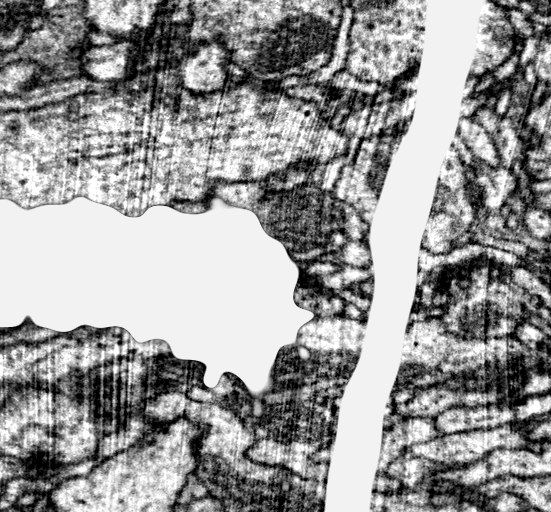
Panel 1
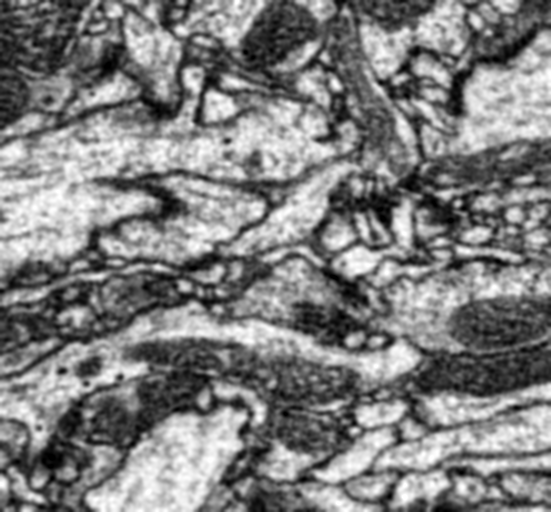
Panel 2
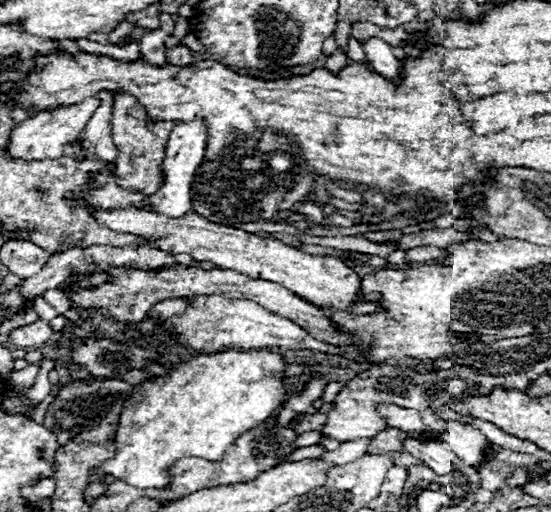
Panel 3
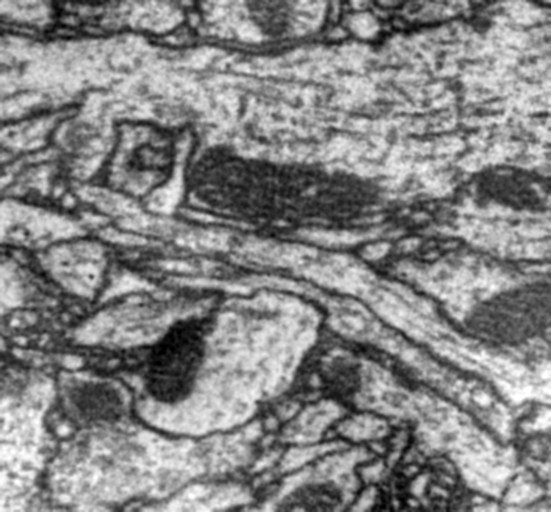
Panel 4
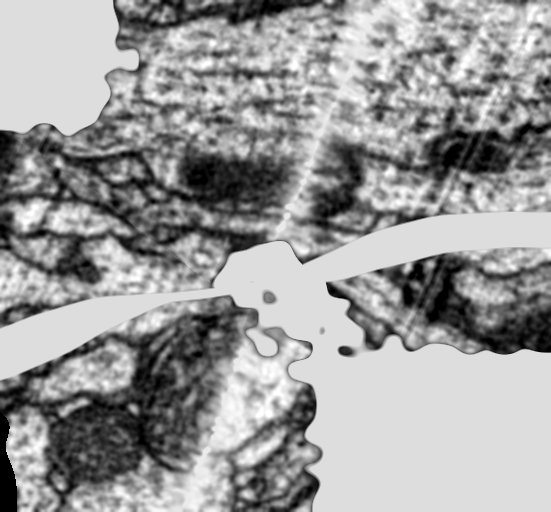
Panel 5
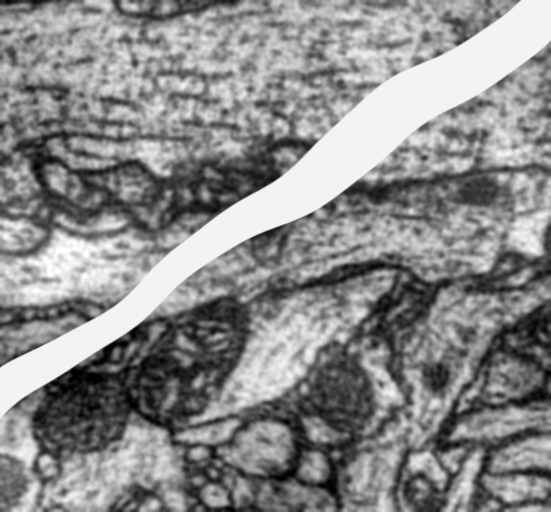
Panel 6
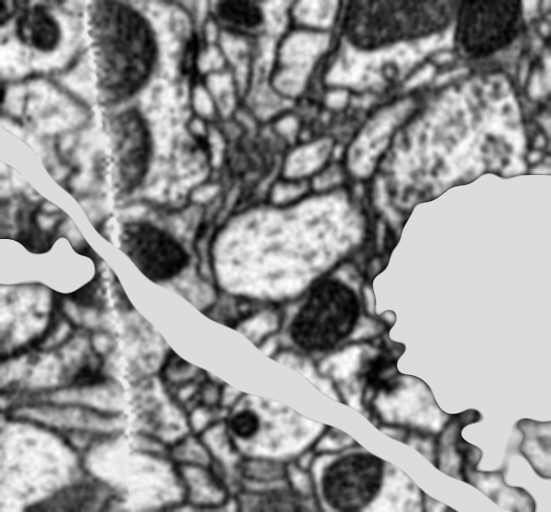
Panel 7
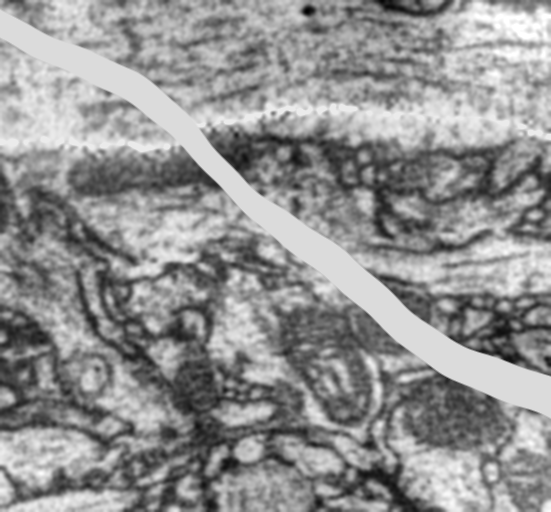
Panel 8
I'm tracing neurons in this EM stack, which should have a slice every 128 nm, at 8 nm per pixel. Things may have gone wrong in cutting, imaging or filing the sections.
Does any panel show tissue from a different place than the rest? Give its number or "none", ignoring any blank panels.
7

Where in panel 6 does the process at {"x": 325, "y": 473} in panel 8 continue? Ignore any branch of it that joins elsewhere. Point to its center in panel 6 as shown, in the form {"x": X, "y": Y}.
{"x": 262, "y": 450}

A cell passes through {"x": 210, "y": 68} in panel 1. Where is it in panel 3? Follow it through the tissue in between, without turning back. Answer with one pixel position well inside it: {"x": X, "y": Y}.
{"x": 186, "y": 151}

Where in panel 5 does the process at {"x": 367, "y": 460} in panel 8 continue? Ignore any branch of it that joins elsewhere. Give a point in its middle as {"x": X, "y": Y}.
{"x": 271, "y": 440}

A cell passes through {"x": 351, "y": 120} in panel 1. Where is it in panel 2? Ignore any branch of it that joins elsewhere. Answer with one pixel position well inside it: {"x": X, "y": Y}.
{"x": 295, "y": 221}

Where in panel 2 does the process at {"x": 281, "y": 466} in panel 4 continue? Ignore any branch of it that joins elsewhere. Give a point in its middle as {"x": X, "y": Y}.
{"x": 410, "y": 430}

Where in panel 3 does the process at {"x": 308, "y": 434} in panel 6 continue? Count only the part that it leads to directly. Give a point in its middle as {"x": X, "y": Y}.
{"x": 386, "y": 442}

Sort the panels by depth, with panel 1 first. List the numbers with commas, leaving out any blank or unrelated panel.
1, 2, 3, 4, 5, 6, 8

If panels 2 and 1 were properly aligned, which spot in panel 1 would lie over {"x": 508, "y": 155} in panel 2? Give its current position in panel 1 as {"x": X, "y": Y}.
{"x": 534, "y": 167}

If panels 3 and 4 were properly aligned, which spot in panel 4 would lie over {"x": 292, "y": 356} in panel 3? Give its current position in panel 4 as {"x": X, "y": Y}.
{"x": 292, "y": 344}

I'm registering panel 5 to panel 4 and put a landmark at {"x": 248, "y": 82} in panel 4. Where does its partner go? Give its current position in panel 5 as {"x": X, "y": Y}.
{"x": 231, "y": 62}

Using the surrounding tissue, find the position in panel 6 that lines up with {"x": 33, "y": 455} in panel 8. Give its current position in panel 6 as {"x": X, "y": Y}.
{"x": 493, "y": 452}

